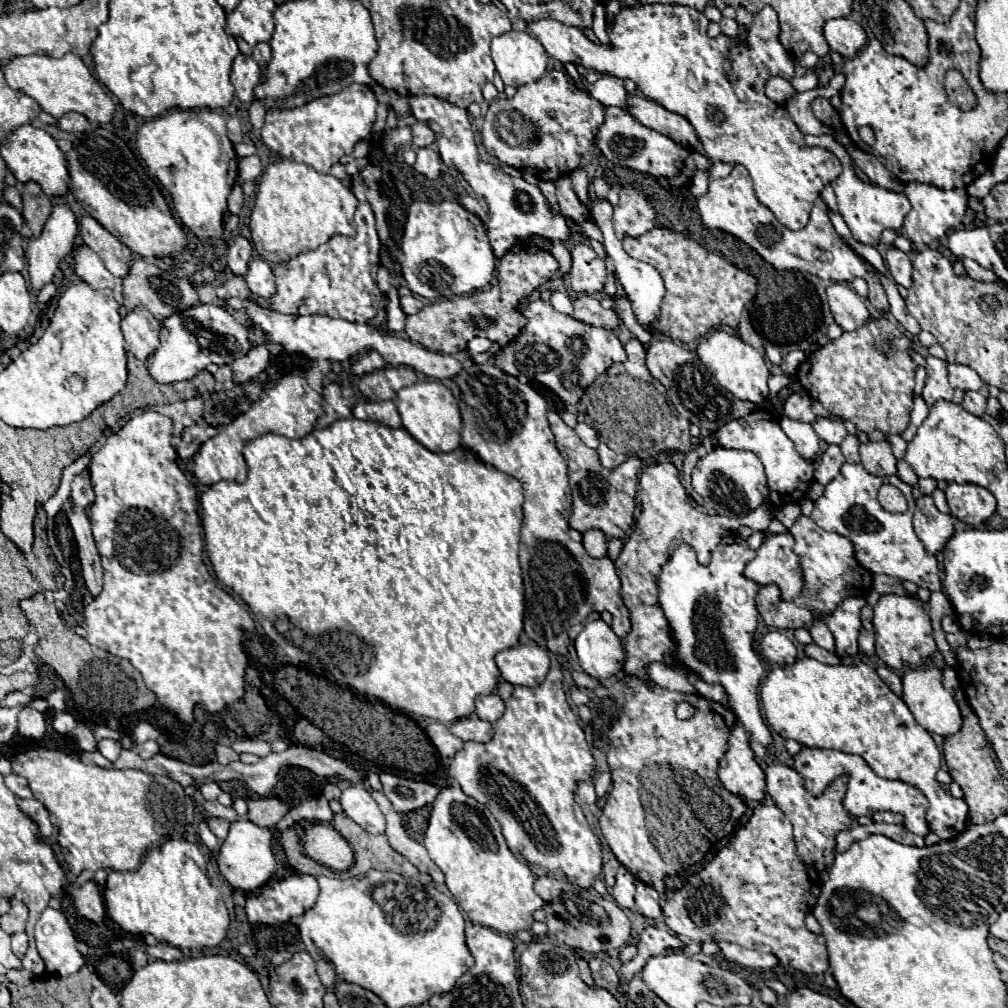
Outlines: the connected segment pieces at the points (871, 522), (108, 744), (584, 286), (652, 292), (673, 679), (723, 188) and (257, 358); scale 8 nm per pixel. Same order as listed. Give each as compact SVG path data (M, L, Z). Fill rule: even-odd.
M843 464L837 478L833 478L823 496L815 502L811 518L827 532L837 532L851 540L855 546L855 556L859 564L871 574L897 576L899 580L911 580L921 588L941 590L941 580L937 574L937 560L929 556L923 544L917 540L911 518L915 510L915 500L911 498L911 486L901 482L897 476L873 476L861 464ZM881 484L895 484L909 502L909 510L903 514L893 514L881 508L877 502L877 490Z
M105 738L105 740L99 740L99 752L107 758L107 760L111 760L111 762L115 762L117 758L119 758L119 754L121 754L121 742L117 742L117 740L109 740L109 738Z
M577 242L571 250L573 266L569 270L569 282L575 292L585 294L597 294L603 290L603 284L607 280L605 262L597 258L595 250L583 242Z
M595 200L593 202L593 220L597 222L597 226L601 228L603 232L603 246L607 250L607 254L611 256L613 264L615 264L615 274L617 274L617 280L623 284L625 292L627 292L627 298L633 306L633 314L637 318L637 322L641 326L651 326L653 322L657 322L657 312L659 312L659 304L663 300L663 294L665 294L665 286L663 286L663 280L659 276L659 272L651 266L651 264L645 264L641 260L633 260L625 250L623 250L623 244L621 240L615 236L613 232L613 208L607 200Z
M653 662L647 666L647 674L649 678L661 686L661 688L667 688L667 690L677 690L677 692L683 692L683 694L697 694L695 686L677 670L661 664L661 662Z
M735 164L733 172L727 178L721 180L709 180L709 190L697 200L697 210L701 214L701 220L711 230L723 230L745 244L749 244L757 254L767 260L777 270L799 270L815 274L823 280L833 282L851 282L857 276L863 276L869 282L869 300L879 312L887 312L889 304L885 298L885 292L879 284L879 280L869 272L869 266L853 252L849 250L837 236L835 228L829 222L827 216L827 204L821 200L821 196L815 200L809 224L803 230L789 230L781 222L775 220L773 212L763 206L753 190L751 176L745 166ZM817 252L823 252L817 258Z
M261 344L261 346L253 346L247 356L235 360L231 364L231 370L233 370L233 382L235 384L245 384L249 382L251 378L255 378L257 374L261 374L269 362L269 350L267 350L269 344Z

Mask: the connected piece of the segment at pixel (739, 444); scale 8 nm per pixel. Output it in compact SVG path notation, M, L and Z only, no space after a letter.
M755 410L741 420L733 420L729 424L721 426L717 432L713 432L713 438L715 438L717 446L721 446L721 448L743 448L743 450L753 452L765 466L769 488L779 494L791 494L793 490L807 490L813 484L815 464L821 458L821 454L817 452L817 458L813 462L803 460L797 454L795 444L781 430L779 420L771 414L761 414L761 410Z

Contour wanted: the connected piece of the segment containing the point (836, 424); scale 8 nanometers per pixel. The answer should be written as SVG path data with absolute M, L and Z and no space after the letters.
M819 416L819 418L813 422L813 428L815 428L817 436L819 436L821 440L825 440L827 444L841 444L843 438L847 436L845 426L843 426L837 418L821 418L821 416Z

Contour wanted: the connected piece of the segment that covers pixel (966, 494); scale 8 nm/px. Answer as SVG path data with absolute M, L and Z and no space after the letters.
M951 482L945 494L947 494L947 504L951 508L951 514L969 526L983 524L987 518L991 518L991 514L997 508L995 496L987 488L977 484Z

